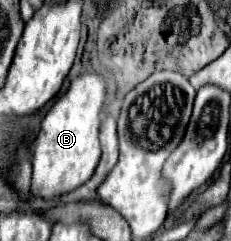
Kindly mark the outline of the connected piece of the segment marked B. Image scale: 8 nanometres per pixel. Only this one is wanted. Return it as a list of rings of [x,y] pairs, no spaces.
[[[96,72],[80,74],[72,80],[68,92],[54,102],[44,116],[32,154],[32,192],[44,200],[68,194],[90,180],[100,160],[100,126],[106,102],[106,78]]]

